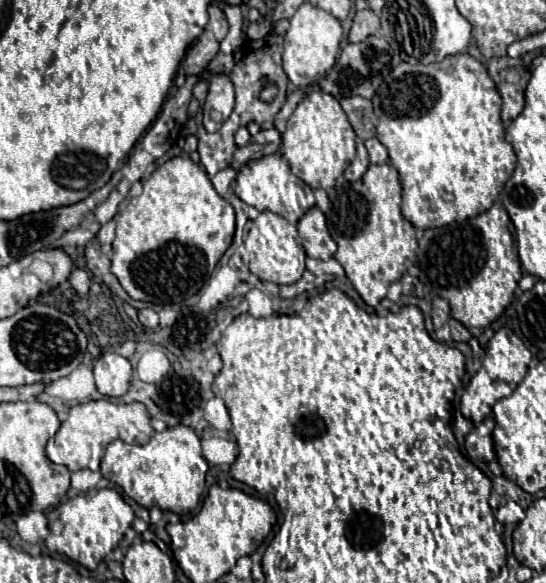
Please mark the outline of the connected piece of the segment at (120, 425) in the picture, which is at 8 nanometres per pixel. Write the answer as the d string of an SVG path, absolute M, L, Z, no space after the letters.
M101 399L101 401L87 401L87 403L79 403L79 405L71 407L69 417L61 423L61 427L53 439L61 451L61 463L67 465L69 471L79 471L79 469L99 471L99 461L105 453L105 447L113 439L143 445L151 439L151 435L153 435L151 417L143 403L135 401L135 403L119 405L119 403L111 403L107 399Z

